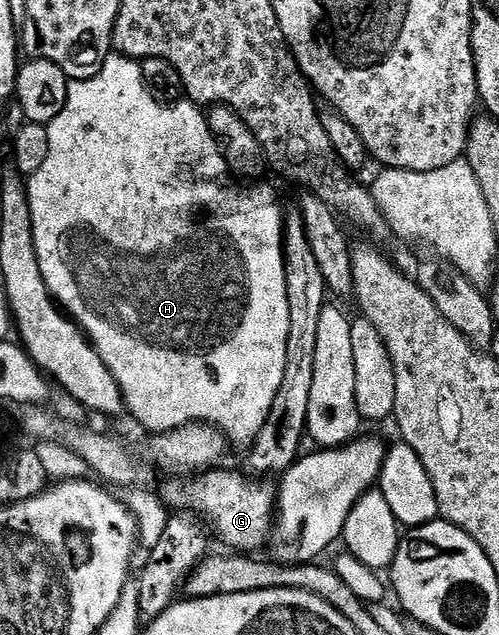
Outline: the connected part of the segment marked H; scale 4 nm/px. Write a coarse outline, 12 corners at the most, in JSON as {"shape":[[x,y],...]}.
{"shape":[[111,55],[28,179],[36,259],[130,412],[249,447],[282,218]]}

